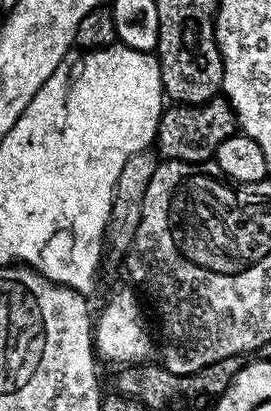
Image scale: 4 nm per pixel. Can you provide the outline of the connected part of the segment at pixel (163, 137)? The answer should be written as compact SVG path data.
M218 95L204 104L172 103L164 107L153 144L163 160L205 164L214 157L217 146L221 146L225 138L236 135L236 132L237 121L233 106L230 100Z

